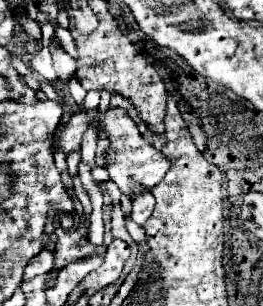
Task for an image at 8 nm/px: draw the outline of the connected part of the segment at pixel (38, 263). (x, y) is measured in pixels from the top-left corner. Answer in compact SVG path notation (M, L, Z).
M42 250L36 258L30 260L30 264L26 266L24 270L24 280L30 280L30 278L36 278L40 274L48 274L50 272L50 266L54 266L54 254L48 252L48 250Z

